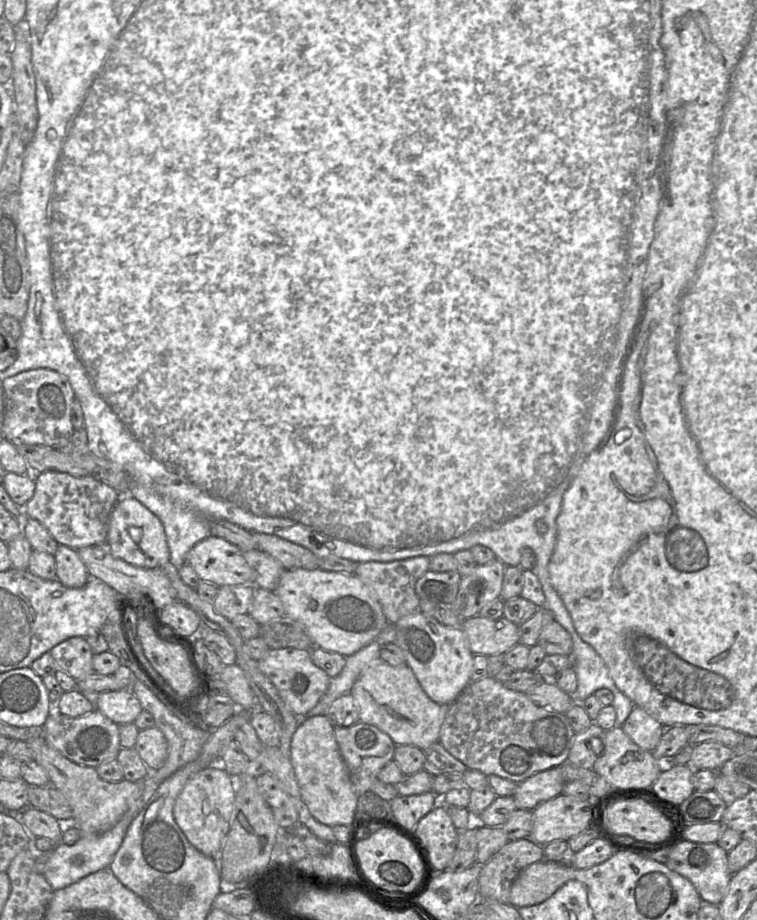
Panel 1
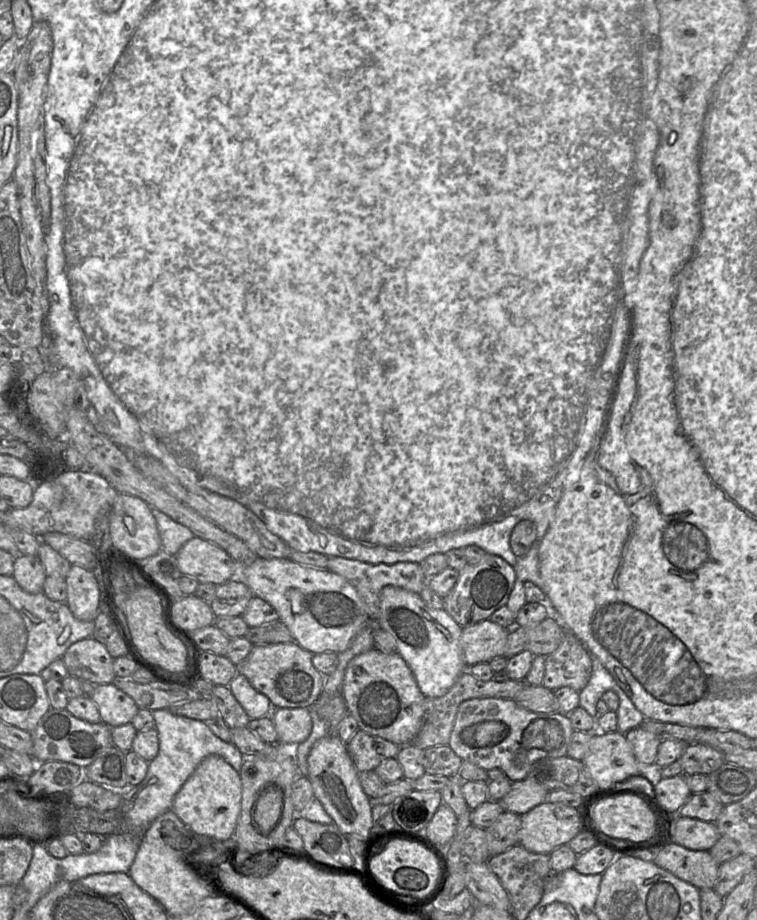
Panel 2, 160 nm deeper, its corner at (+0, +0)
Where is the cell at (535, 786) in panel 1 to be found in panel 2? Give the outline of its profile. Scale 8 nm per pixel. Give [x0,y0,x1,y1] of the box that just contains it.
[498,777,548,815]

